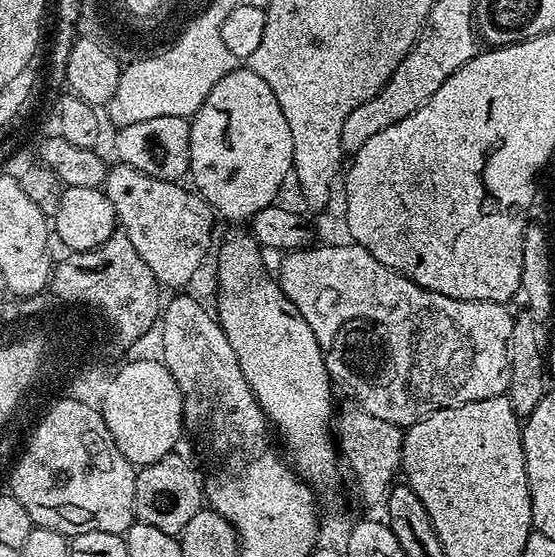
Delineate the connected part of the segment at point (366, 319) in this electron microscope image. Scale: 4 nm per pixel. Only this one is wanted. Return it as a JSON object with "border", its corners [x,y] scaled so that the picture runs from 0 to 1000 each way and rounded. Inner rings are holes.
{"border":[[[616,434],[616,467],[667,467],[667,474],[674,474],[674,488],[645,488],[645,496],[638,496],[638,488],[623,488],[623,510],[631,510],[631,517],[623,517],[623,531],[616,531],[618,585],[609,596],[598,596],[595,603],[587,603],[587,610],[577,607],[571,614],[578,623],[587,662],[593,664],[600,691],[634,715],[632,720],[643,731],[656,734],[663,743],[672,743],[677,750],[692,750],[692,758],[737,765],[780,740],[791,740],[802,732],[820,732],[831,725],[858,722],[872,715],[903,711],[917,698],[919,609],[923,607],[926,567],[923,560],[917,560],[917,551],[912,546],[895,546],[885,539],[823,539],[807,535],[800,528],[786,528],[778,521],[742,506],[728,492],[692,478],[692,470],[681,470],[677,463],[670,463],[670,456],[663,456],[663,449],[656,449],[656,442],[636,434]]]}

